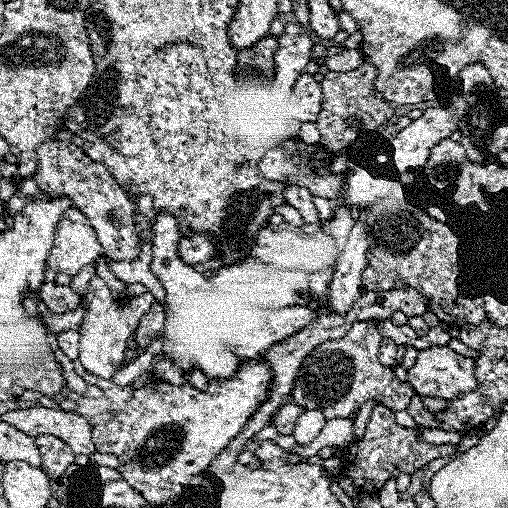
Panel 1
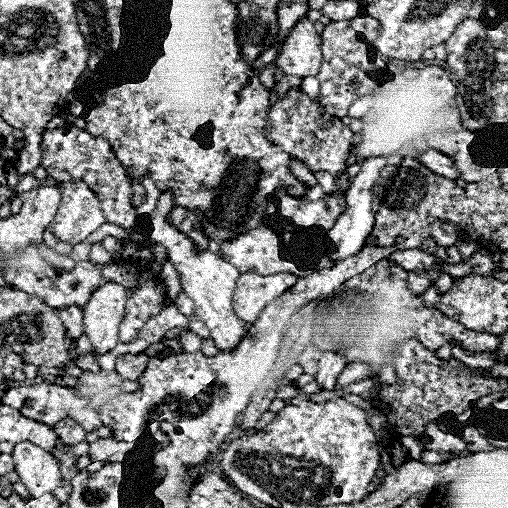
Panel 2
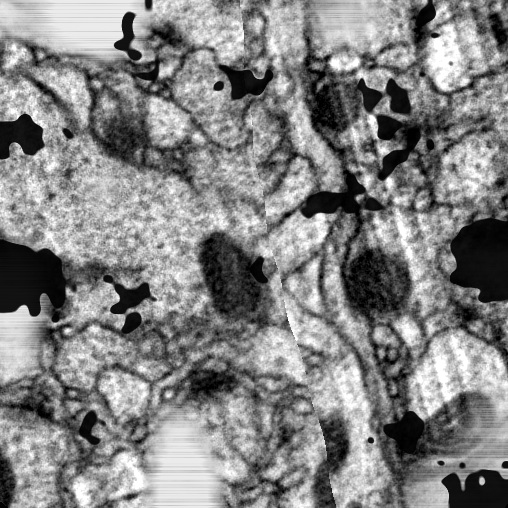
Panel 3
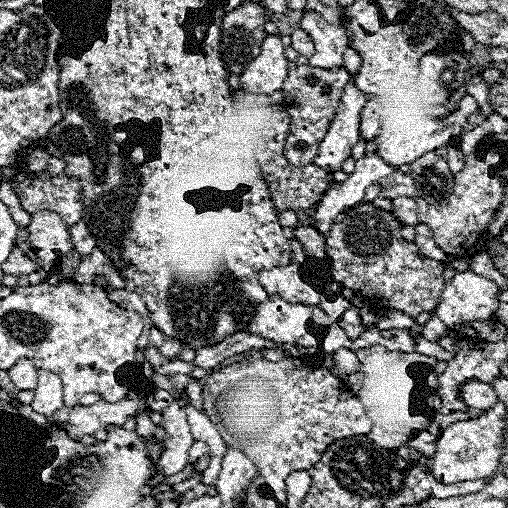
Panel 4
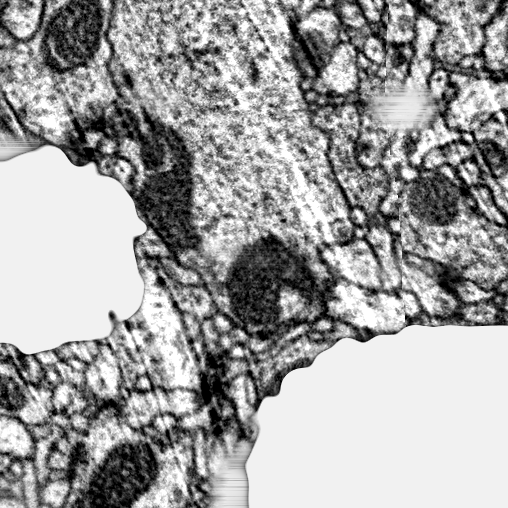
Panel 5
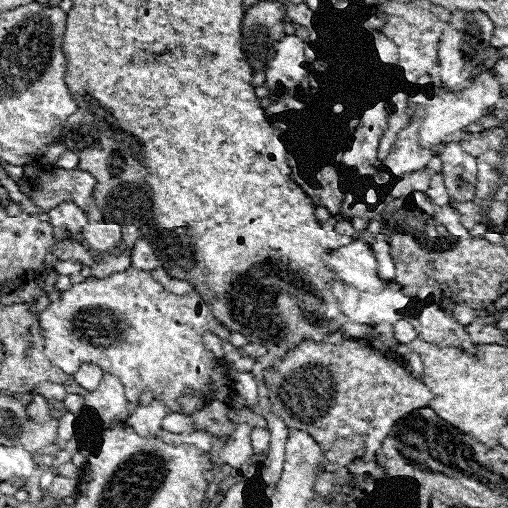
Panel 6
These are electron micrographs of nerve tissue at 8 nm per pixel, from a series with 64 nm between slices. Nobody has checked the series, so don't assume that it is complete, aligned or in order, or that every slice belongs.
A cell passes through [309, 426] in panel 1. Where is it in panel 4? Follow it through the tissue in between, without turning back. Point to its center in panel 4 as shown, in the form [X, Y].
[237, 471]

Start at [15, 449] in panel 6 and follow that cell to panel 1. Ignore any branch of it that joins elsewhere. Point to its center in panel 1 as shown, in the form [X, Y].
[28, 490]

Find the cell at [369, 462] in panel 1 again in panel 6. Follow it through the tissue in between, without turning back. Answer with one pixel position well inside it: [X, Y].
[429, 465]

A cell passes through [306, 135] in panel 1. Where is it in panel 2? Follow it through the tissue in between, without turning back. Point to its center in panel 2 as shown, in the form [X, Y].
[311, 84]

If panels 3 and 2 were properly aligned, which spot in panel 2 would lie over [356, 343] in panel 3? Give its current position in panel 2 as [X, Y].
[282, 348]

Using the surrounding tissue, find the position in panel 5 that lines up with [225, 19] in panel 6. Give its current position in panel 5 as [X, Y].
[277, 22]

